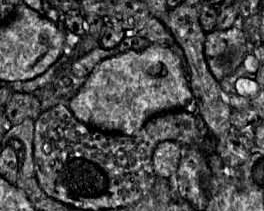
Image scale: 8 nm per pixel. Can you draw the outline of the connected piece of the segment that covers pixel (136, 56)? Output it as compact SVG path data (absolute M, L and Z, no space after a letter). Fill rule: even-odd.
M150 43L144 49L128 50L99 62L71 97L68 107L84 124L133 135L150 116L170 110L186 110L192 99L194 96L180 56L167 46Z

